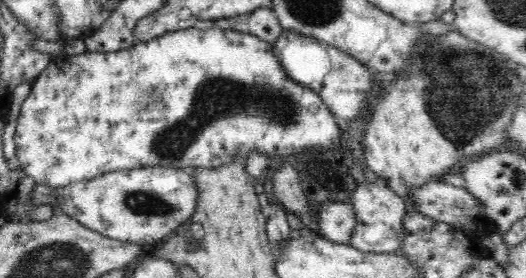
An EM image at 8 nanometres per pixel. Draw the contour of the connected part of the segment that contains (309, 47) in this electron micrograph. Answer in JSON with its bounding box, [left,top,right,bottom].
[272,29,329,91]

